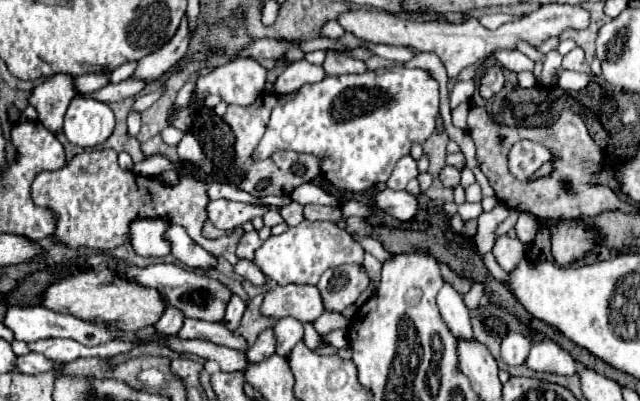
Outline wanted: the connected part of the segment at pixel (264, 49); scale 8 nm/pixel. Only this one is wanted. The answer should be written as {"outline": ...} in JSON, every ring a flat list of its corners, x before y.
{"outline":[[263,38,259,42,253,42,247,46,241,56,253,56,253,58,277,58,283,56,287,50,287,42,283,40,273,40,273,38]]}

